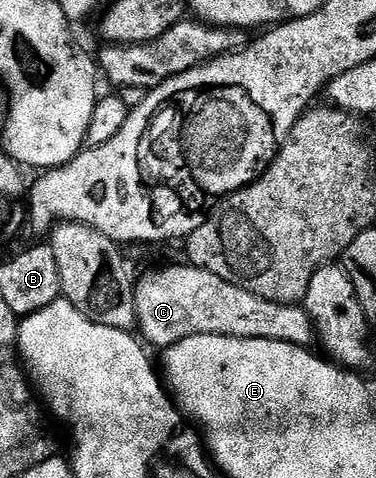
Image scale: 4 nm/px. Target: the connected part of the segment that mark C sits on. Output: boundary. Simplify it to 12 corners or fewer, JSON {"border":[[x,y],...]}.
{"border":[[200,267],[138,280],[137,331],[317,339],[302,306],[265,301]]}

